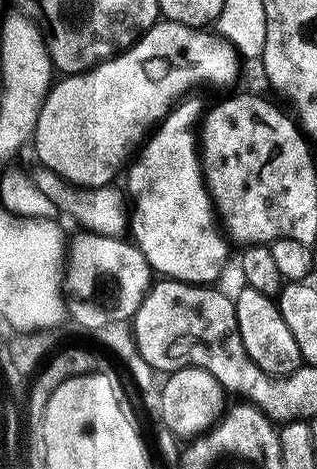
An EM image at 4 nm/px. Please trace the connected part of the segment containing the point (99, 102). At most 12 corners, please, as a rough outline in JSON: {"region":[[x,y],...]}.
{"region":[[158,21],[54,82],[36,162],[110,184],[192,87],[236,81],[221,35]]}

